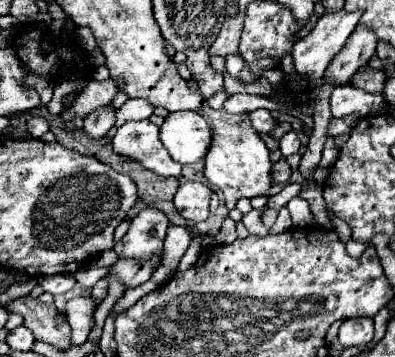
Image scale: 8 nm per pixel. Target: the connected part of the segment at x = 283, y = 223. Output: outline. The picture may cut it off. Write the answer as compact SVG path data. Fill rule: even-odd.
M281 207L279 209L279 217L277 217L277 221L275 221L275 225L269 229L271 233L283 233L283 231L287 231L291 227L291 217L289 217L289 211L287 211L287 207Z

